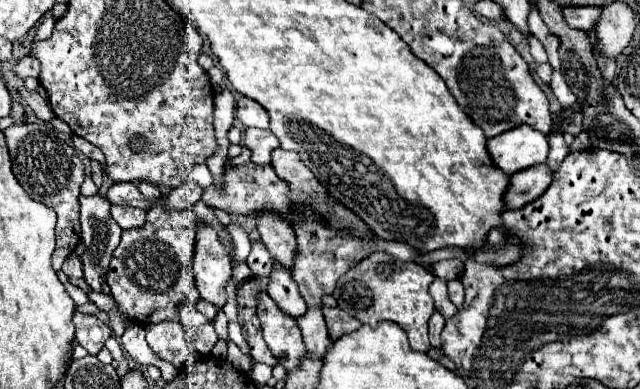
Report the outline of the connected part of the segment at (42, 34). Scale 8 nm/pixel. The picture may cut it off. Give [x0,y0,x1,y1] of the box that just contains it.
[34,18,54,41]

